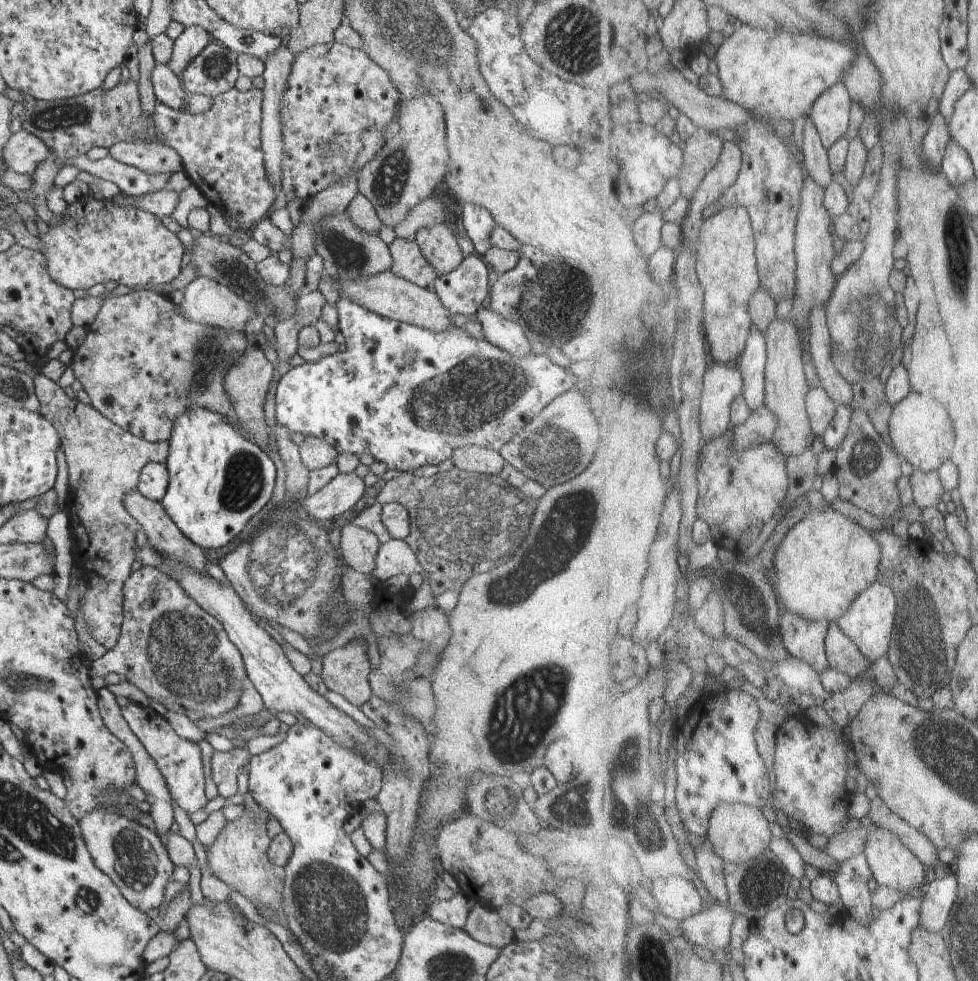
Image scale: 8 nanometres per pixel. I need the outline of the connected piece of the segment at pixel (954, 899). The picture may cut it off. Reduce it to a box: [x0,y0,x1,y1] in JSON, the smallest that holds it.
[922,873,961,932]

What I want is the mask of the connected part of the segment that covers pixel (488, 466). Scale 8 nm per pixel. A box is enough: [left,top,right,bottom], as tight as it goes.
[449,444,506,477]

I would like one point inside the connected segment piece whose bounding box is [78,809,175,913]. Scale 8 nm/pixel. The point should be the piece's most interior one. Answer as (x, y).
(134, 856)

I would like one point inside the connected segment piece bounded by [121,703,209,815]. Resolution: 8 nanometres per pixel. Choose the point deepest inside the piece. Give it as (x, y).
(179, 759)

